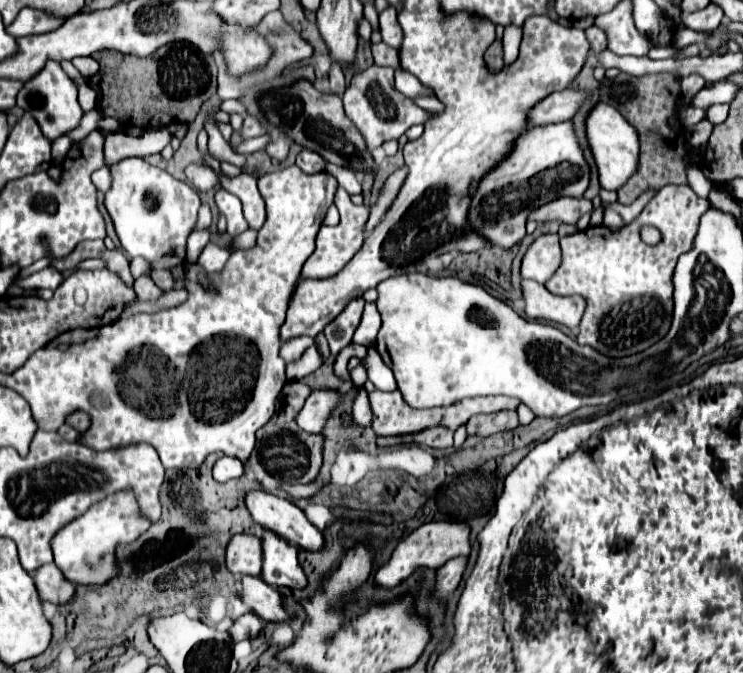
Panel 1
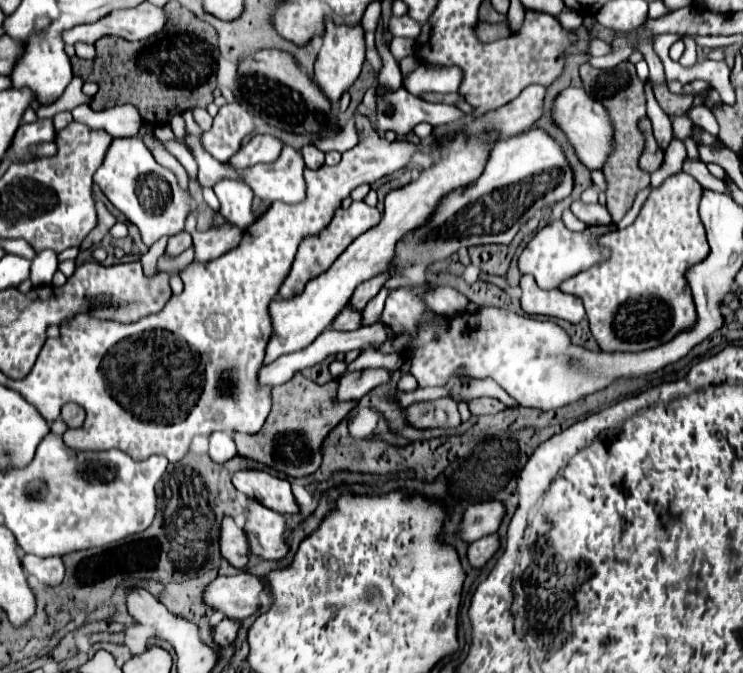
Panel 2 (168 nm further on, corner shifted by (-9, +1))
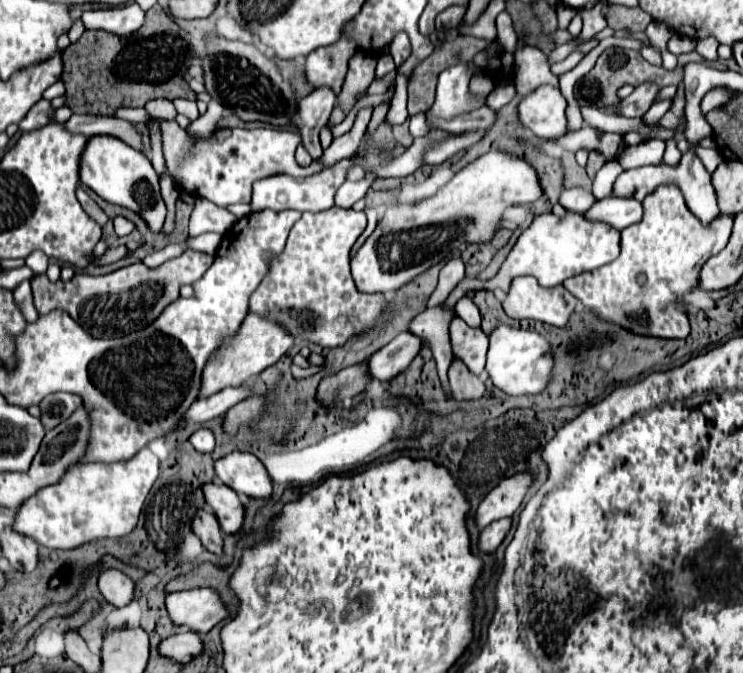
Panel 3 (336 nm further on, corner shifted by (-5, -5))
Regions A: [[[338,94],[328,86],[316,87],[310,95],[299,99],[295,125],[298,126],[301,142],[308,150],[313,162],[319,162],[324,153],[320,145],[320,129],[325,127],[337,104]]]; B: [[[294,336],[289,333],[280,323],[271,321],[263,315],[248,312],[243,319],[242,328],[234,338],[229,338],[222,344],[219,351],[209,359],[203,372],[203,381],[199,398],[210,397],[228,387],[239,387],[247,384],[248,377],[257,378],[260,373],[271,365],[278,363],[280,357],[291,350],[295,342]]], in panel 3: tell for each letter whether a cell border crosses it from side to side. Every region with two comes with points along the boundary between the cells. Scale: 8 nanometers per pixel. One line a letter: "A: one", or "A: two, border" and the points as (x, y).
A: one
B: one

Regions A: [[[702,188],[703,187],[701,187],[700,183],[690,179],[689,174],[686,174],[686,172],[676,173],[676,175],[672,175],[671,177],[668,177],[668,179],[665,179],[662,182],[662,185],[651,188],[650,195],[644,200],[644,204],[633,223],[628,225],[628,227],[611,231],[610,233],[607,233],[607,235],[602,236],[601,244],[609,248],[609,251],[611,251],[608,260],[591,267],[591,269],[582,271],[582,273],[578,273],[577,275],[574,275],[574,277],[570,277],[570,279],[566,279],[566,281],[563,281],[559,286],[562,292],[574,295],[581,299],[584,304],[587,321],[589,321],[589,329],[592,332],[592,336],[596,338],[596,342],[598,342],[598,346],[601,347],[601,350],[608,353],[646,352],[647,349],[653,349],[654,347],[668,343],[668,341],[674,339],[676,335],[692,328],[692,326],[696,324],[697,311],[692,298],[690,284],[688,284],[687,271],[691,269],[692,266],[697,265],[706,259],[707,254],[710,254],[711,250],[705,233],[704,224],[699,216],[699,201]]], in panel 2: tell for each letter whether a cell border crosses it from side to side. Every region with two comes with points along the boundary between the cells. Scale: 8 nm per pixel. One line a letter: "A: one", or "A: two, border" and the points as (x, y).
A: one

